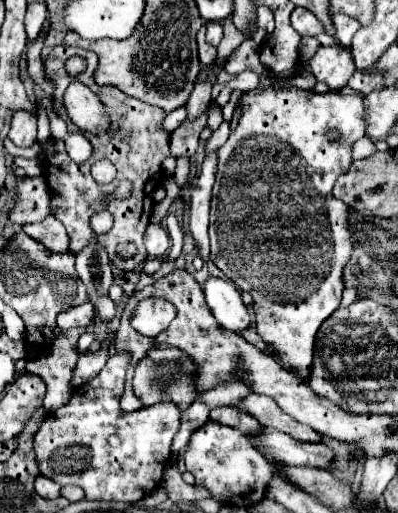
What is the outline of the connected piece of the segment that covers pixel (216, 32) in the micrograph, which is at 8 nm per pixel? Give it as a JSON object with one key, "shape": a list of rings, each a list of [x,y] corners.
{"shape":[[[208,23],[206,41],[208,41],[212,47],[218,47],[218,43],[222,41],[222,25],[220,25],[220,23]]]}

